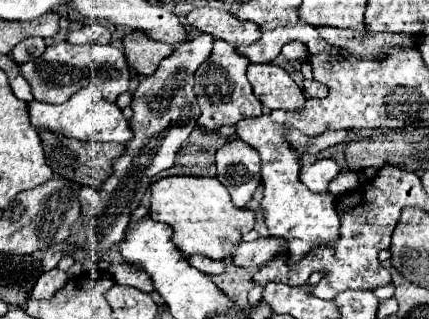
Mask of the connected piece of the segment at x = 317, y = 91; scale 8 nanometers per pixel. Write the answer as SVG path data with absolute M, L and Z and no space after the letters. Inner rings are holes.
M305 81L303 83L303 91L305 91L305 95L307 97L327 97L327 87L323 85L323 83L319 83L319 81Z

